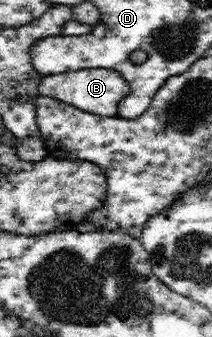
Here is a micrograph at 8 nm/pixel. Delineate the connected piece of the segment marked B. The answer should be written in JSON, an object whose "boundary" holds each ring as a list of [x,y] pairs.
{"boundary":[[[84,68],[82,70],[43,76],[38,84],[40,95],[50,96],[74,105],[84,112],[94,113],[98,116],[117,116],[118,103],[128,94],[129,84],[116,70],[108,68]]]}

